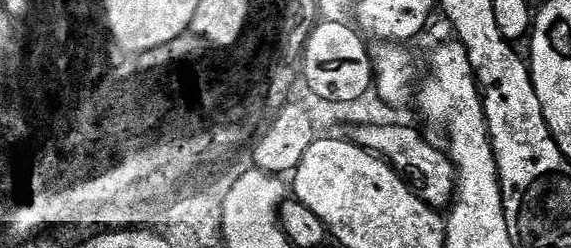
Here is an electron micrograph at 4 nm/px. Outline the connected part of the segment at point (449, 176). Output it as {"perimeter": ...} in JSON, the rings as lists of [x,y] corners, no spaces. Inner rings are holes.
{"perimeter":[[[361,124],[350,128],[349,138],[358,147],[364,147],[366,151],[373,151],[386,159],[410,183],[412,191],[420,195],[428,205],[436,209],[443,209],[443,206],[446,208],[454,200],[457,190],[455,164],[446,150],[438,151],[416,131],[414,126],[399,128],[395,125]]]}

